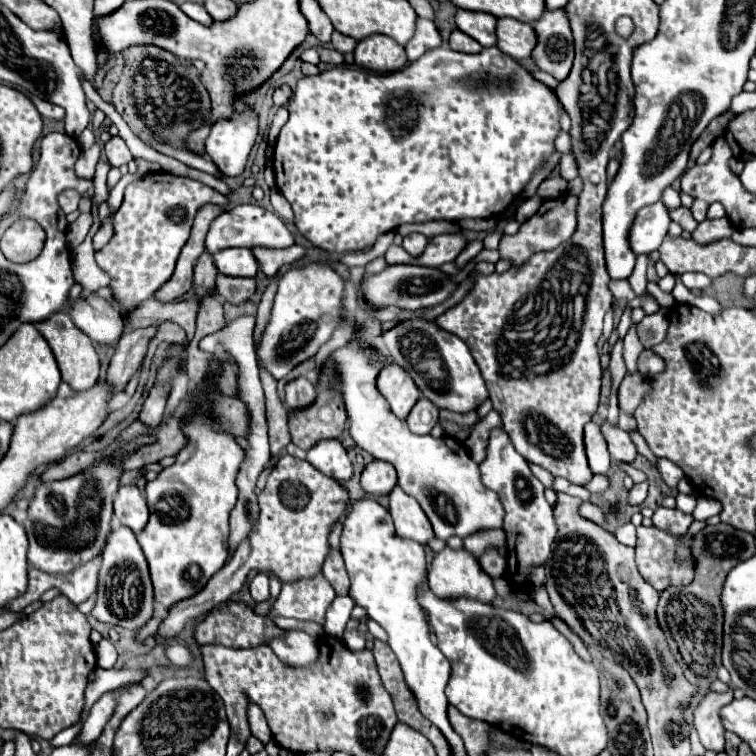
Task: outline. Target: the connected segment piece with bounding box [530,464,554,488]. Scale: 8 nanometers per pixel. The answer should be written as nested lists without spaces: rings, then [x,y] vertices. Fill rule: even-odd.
[[[530,464],[530,470],[534,472],[534,476],[546,486],[546,488],[550,488],[552,486],[552,480],[554,480],[554,476],[548,472],[548,470],[544,470],[542,466],[538,466],[538,464]]]

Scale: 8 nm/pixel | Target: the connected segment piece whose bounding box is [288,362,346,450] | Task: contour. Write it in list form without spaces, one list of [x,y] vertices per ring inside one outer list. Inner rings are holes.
[[[326,362],[326,366],[320,372],[320,390],[318,390],[318,400],[306,408],[304,412],[290,412],[290,434],[292,434],[292,442],[302,448],[302,450],[310,450],[312,446],[316,446],[320,440],[328,440],[328,438],[338,438],[342,434],[342,430],[346,428],[346,410],[342,408],[342,396],[338,392],[338,376],[334,376],[330,372],[330,362]]]

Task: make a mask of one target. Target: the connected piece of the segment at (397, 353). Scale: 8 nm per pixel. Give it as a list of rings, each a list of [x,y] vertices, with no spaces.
[[[414,318],[414,322],[402,322],[384,332],[382,340],[394,362],[414,378],[422,394],[440,410],[468,414],[486,402],[488,390],[468,346],[462,340],[456,340],[456,336],[436,328],[434,322],[426,322],[422,318]]]

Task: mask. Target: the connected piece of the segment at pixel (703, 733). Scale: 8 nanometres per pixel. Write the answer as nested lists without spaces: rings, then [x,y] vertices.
[[[732,686],[722,694],[706,694],[696,710],[694,710],[694,728],[698,732],[698,738],[706,750],[722,752],[724,750],[724,728],[718,720],[718,710],[732,700]]]

